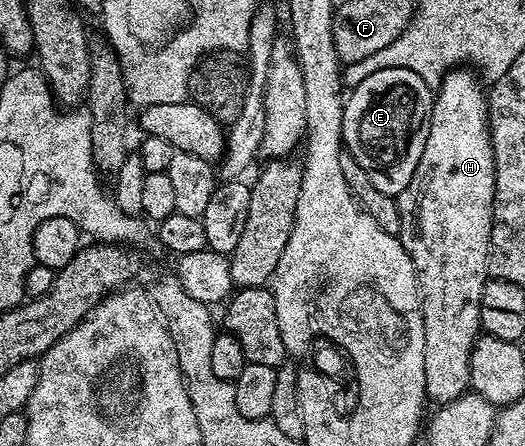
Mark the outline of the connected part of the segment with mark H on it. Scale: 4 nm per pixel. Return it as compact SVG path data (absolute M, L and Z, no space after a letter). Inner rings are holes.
M456 68L447 71L443 77L443 83L435 94L435 107L431 109L431 123L429 124L429 136L425 140L425 152L421 152L421 160L417 164L417 172L413 172L413 180L409 180L407 187L397 196L399 203L399 215L401 216L401 228L397 235L403 247L409 252L409 256L415 265L415 271L419 277L419 296L423 307L423 327L425 328L425 388L427 398L435 401L435 404L444 404L457 400L468 393L471 385L469 376L469 360L475 347L475 340L481 333L479 324L479 305L481 304L481 292L483 285L489 281L487 264L491 260L491 226L493 220L493 208L495 207L495 153L491 147L491 131L489 129L489 94L484 83L467 68Z

